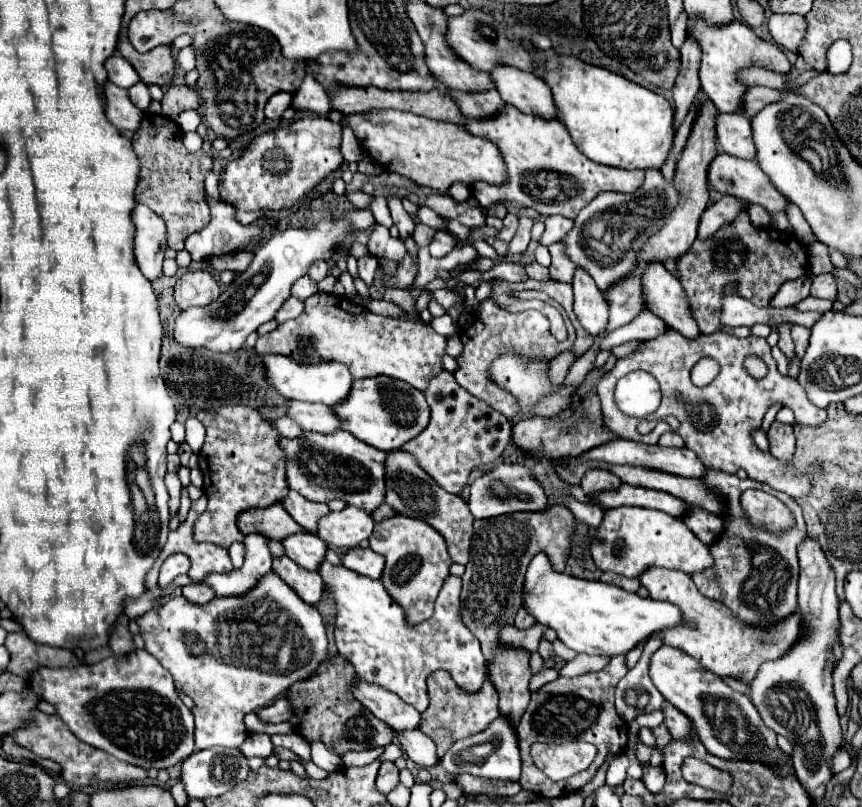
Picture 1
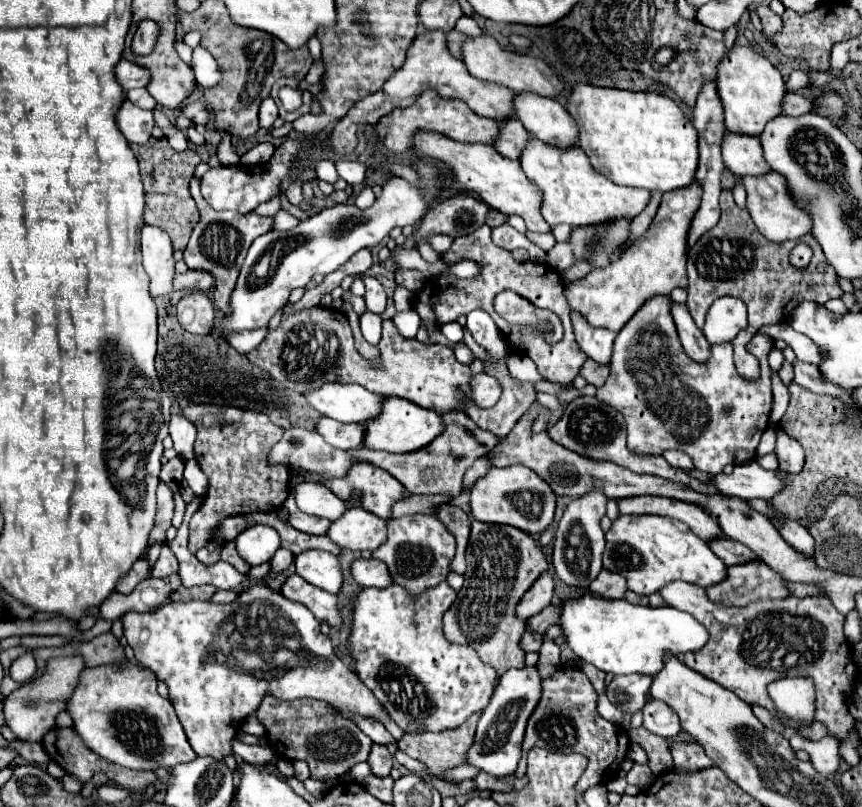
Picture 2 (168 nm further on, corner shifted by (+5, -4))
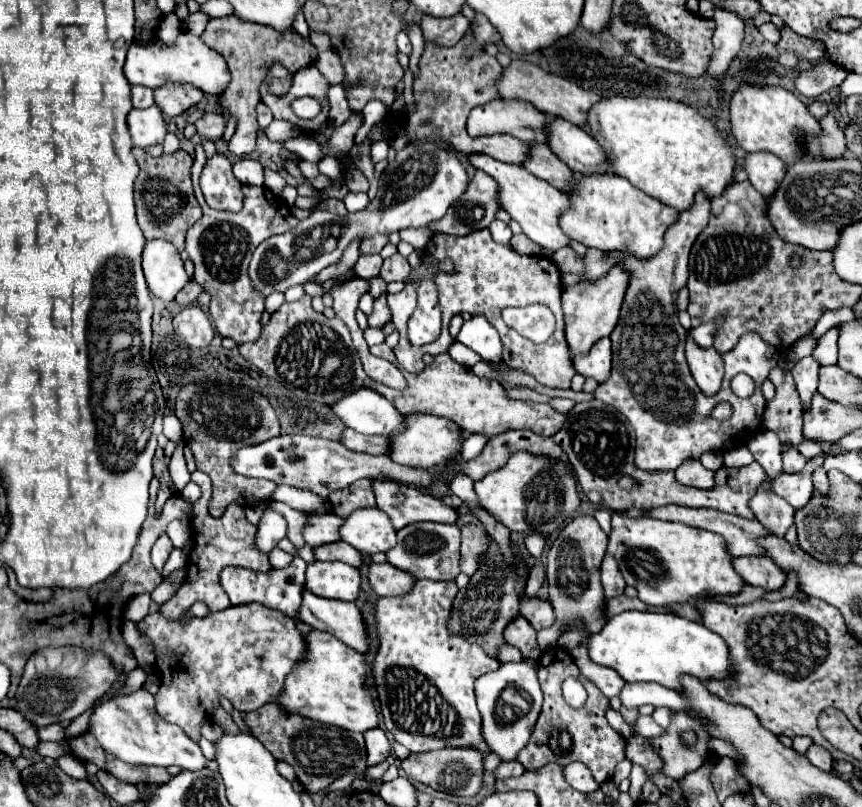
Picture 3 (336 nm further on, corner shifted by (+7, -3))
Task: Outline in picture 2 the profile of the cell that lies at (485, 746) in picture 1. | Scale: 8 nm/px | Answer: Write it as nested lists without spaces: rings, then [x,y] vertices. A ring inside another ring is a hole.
[[[524,667],[524,669],[508,669],[496,689],[494,695],[488,703],[488,707],[482,711],[482,717],[478,721],[474,745],[468,749],[466,755],[466,765],[472,765],[492,777],[508,777],[514,775],[516,765],[520,761],[520,747],[522,747],[522,737],[524,737],[524,727],[534,711],[536,703],[540,699],[540,677],[536,667]],[[512,707],[516,707],[516,717],[510,717]]]

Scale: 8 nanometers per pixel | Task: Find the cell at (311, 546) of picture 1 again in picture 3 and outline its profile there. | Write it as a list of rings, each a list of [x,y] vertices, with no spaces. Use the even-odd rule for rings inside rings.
[[[314,562],[306,570],[306,590],[320,598],[354,602],[360,594],[362,578],[358,568],[344,562]]]

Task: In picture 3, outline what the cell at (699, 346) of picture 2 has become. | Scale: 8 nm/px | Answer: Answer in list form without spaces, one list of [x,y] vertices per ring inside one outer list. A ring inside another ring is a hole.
[[[688,334],[686,358],[696,384],[702,388],[706,396],[714,396],[720,390],[720,384],[724,378],[722,356],[714,348],[698,348],[692,336]]]

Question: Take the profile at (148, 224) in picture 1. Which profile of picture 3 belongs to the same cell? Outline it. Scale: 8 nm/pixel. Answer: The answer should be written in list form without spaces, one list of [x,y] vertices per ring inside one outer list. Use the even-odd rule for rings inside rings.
[[[148,240],[146,242],[144,254],[142,254],[142,268],[144,268],[144,276],[146,276],[150,292],[156,298],[166,300],[166,302],[174,300],[174,296],[190,282],[190,276],[184,270],[184,262],[182,262],[178,250],[166,240]]]

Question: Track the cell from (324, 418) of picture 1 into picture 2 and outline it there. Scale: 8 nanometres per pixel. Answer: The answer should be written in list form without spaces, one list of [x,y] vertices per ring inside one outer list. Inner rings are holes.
[[[318,417],[314,429],[336,449],[356,449],[364,439],[364,425],[346,425],[330,417]]]

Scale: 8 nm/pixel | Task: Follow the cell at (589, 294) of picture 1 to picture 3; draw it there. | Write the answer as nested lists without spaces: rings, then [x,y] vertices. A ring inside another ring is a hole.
[[[602,338],[588,354],[574,358],[574,368],[584,378],[594,378],[598,384],[602,384],[610,376],[610,362],[612,362],[610,338]]]

